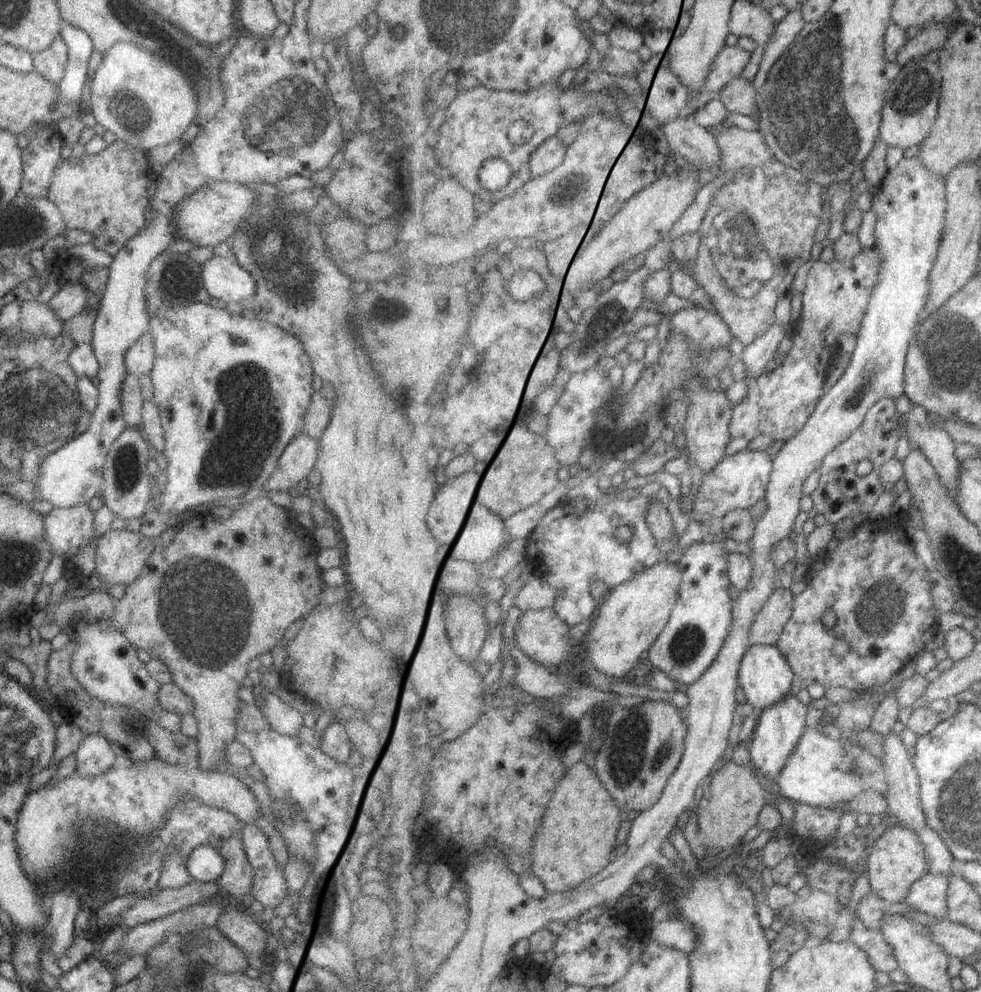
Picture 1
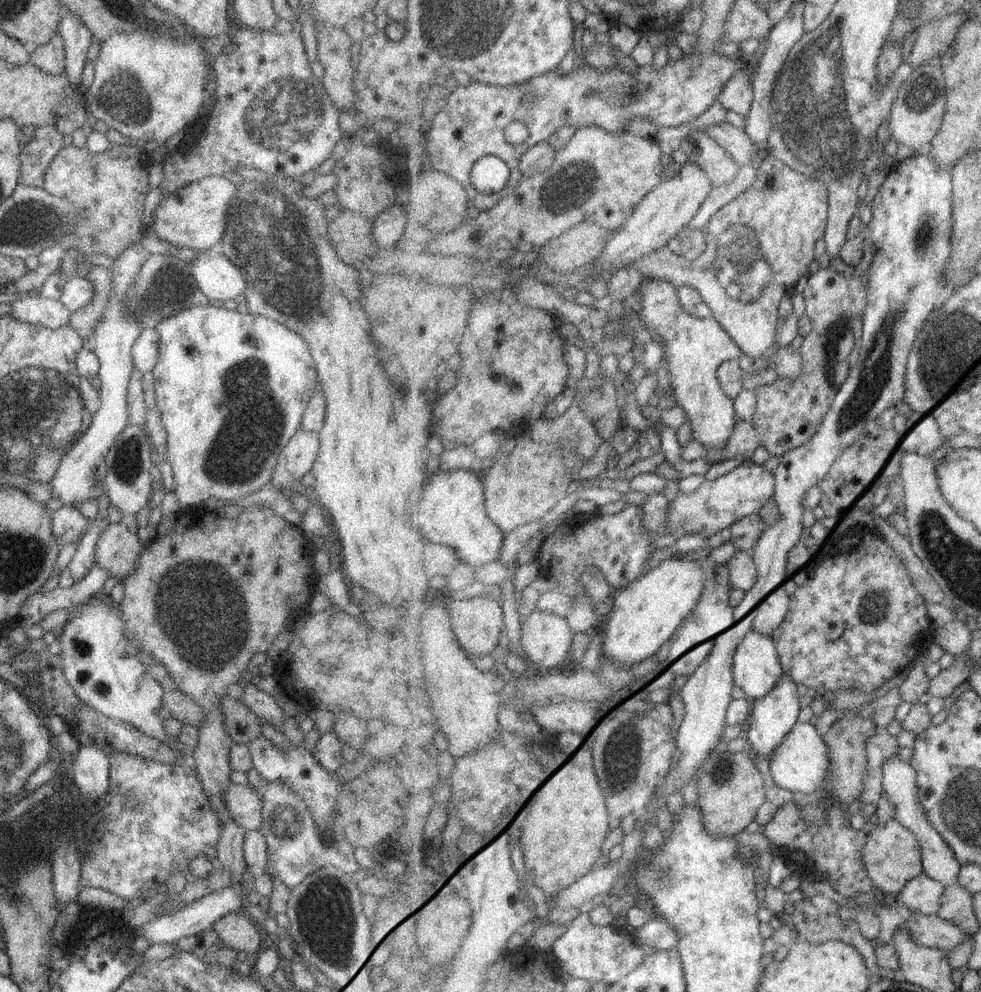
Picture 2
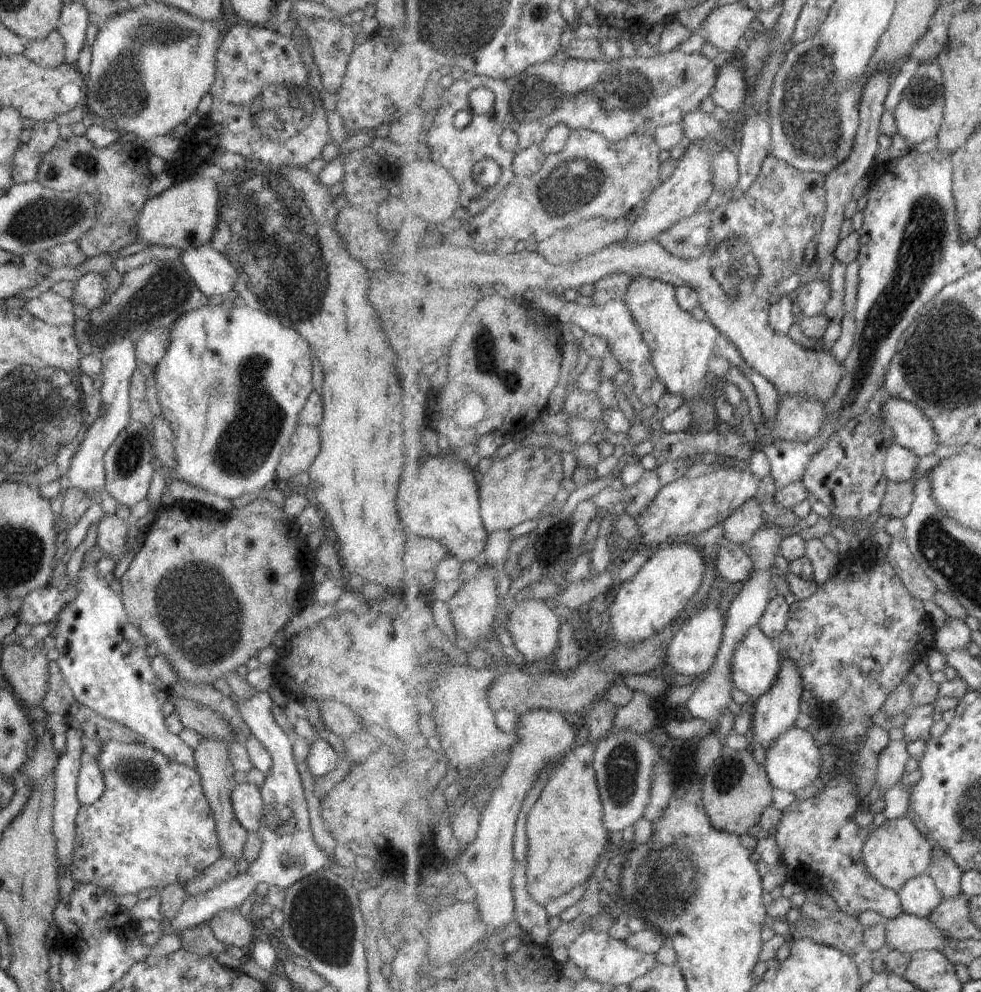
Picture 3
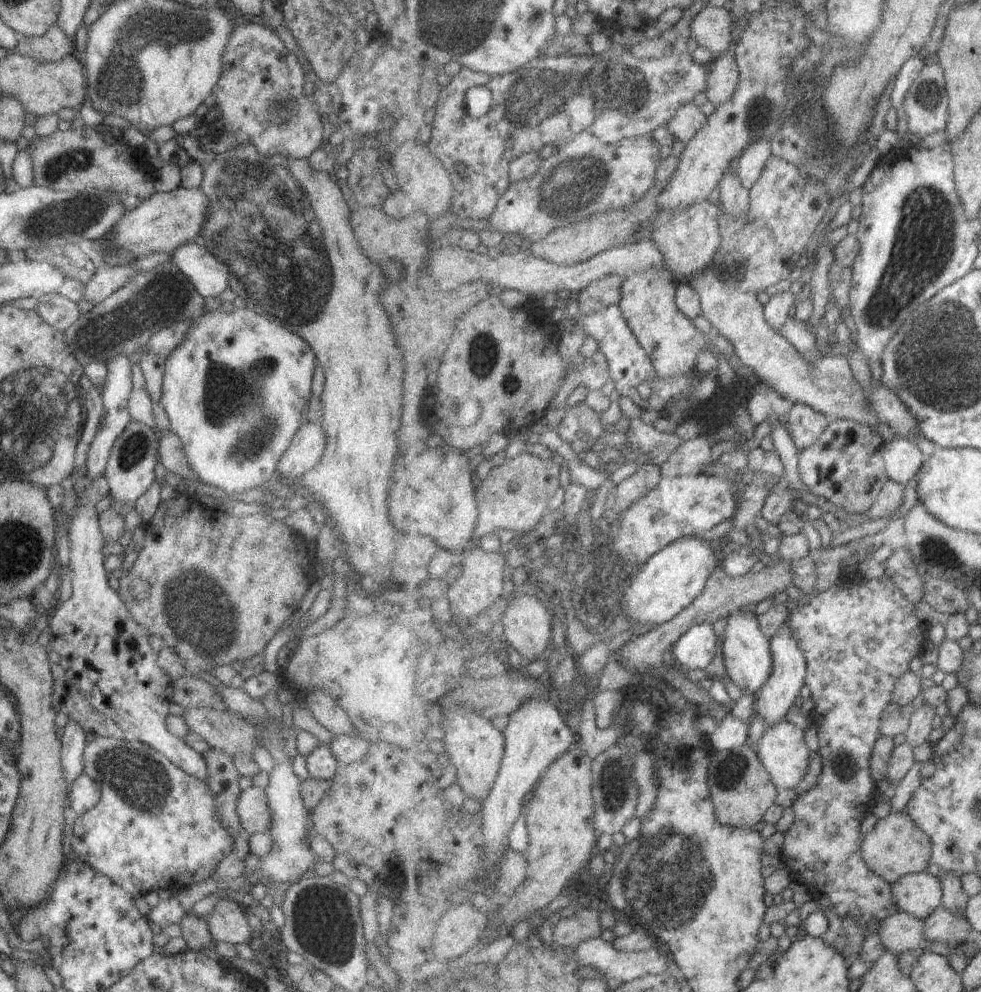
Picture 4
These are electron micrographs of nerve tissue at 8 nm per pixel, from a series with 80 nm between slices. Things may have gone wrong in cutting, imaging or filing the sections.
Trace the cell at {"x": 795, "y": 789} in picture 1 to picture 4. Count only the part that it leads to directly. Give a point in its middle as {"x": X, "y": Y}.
{"x": 782, "y": 747}

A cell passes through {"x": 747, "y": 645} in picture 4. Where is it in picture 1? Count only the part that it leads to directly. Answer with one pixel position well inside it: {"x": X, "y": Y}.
{"x": 766, "y": 676}

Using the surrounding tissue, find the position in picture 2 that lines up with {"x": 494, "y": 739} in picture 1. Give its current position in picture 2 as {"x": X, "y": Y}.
{"x": 505, "y": 746}

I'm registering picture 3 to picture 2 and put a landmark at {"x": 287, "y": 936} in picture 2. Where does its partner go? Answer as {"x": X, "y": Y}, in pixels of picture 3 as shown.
{"x": 284, "y": 932}

